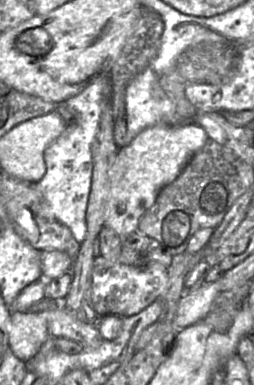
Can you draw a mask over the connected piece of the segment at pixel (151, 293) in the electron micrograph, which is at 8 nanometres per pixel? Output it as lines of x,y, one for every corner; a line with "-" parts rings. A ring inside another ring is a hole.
98,255
93,260
91,280
92,306
99,317
116,315
126,318
137,314
159,299
168,283
167,267
155,263
147,268
135,268
120,261
112,263

